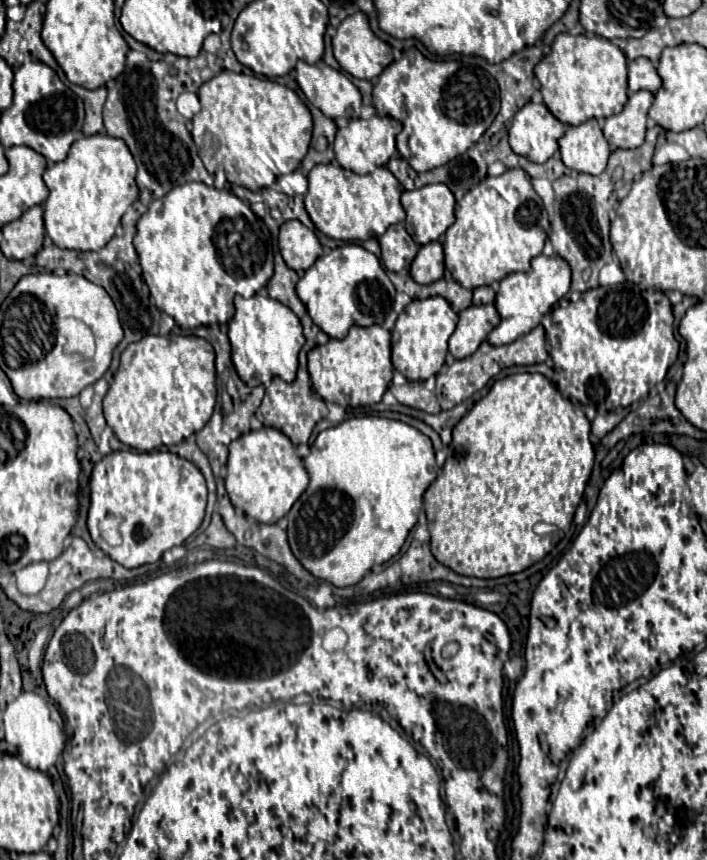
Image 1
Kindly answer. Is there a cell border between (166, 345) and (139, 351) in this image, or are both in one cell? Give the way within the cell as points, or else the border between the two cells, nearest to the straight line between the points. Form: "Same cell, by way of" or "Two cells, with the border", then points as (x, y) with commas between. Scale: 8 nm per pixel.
Same cell, by way of (142, 343)

